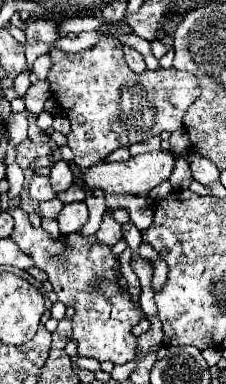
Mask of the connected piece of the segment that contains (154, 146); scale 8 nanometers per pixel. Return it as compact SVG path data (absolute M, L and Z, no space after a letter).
M153 137L153 139L131 145L129 151L131 151L131 155L141 155L141 153L149 153L149 151L159 151L159 147L161 147L161 139Z

